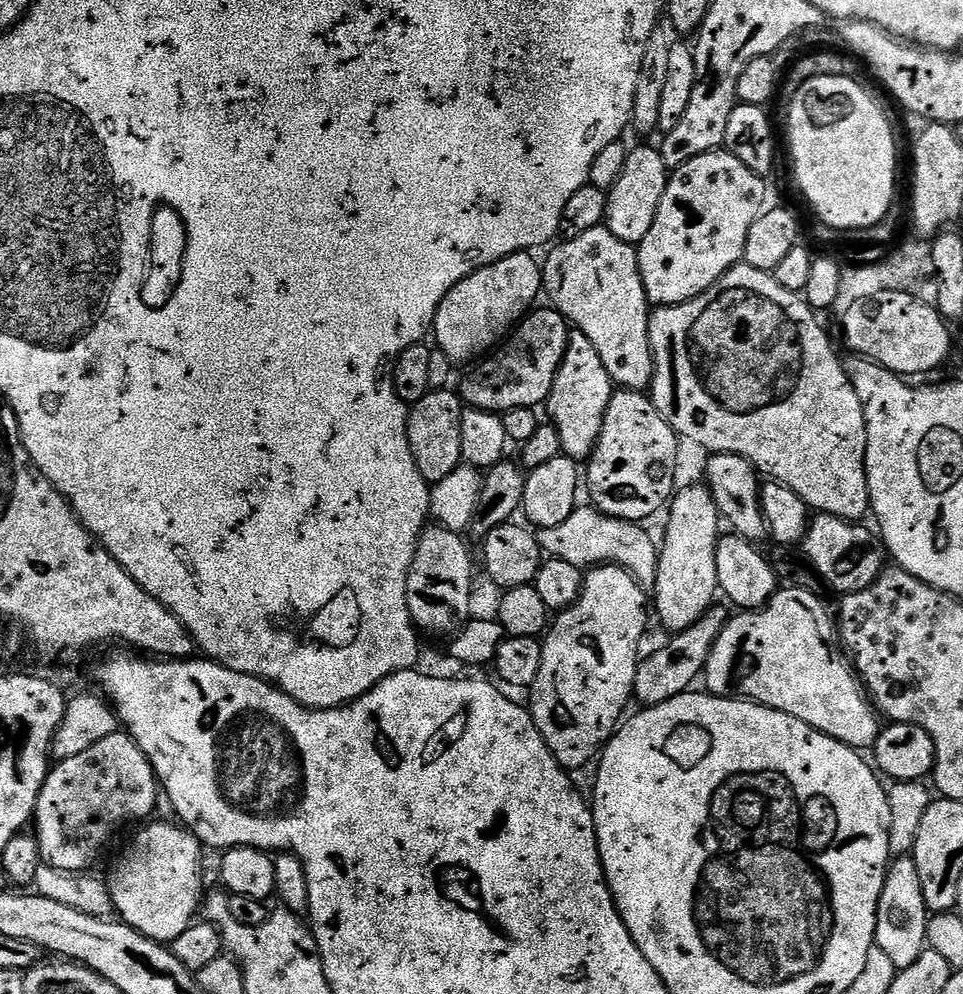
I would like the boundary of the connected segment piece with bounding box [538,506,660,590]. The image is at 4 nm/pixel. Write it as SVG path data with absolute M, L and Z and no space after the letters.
M577 506L558 526L539 529L541 553L551 559L570 562L570 566L578 566L581 570L594 568L598 564L617 564L625 568L631 576L639 582L645 590L656 587L656 571L660 561L658 544L652 541L645 525L631 520L619 520L613 516L606 516L595 506Z

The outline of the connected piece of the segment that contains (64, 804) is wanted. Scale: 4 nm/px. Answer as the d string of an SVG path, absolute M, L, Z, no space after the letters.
M124 730L110 734L110 738L102 738L102 742L94 742L90 750L82 750L82 754L74 754L74 758L59 761L49 771L36 803L34 835L40 843L43 863L64 872L83 873L91 869L88 867L99 858L100 851L111 842L119 828L151 817L148 815L156 808L156 792L158 796L158 781L151 762L142 754L138 742Z

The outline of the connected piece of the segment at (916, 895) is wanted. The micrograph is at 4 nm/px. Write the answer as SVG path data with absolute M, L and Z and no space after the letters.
M911 855L893 859L878 902L875 947L885 951L896 969L918 962L918 958L924 953L928 942L929 915L915 859Z

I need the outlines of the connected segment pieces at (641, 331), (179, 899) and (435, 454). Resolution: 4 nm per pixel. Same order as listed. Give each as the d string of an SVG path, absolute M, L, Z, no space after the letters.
M601 226L557 243L552 250L542 260L542 292L546 300L548 296L547 303L575 331L594 342L594 350L602 357L602 366L606 366L613 385L630 392L644 392L652 382L654 360L648 333L650 305L640 277L637 249L614 238L609 228Z
M152 823L141 827L145 828L133 838L128 853L120 860L120 872L107 877L106 883L115 915L123 923L151 940L171 942L194 923L201 911L205 849L197 836L179 823Z
M430 390L417 404L408 410L408 441L410 453L419 474L430 486L442 482L442 478L450 478L454 470L461 467L462 461L462 414L465 405L459 395L452 390Z

